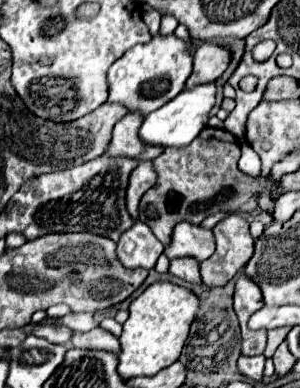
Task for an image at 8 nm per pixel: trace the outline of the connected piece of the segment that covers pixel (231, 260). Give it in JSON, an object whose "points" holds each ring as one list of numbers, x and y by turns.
{"points":[[230,213,212,231,216,251,210,259,200,263,200,271,202,281,208,287,222,287,248,263,254,253,254,239,250,235,248,221,238,213]]}

